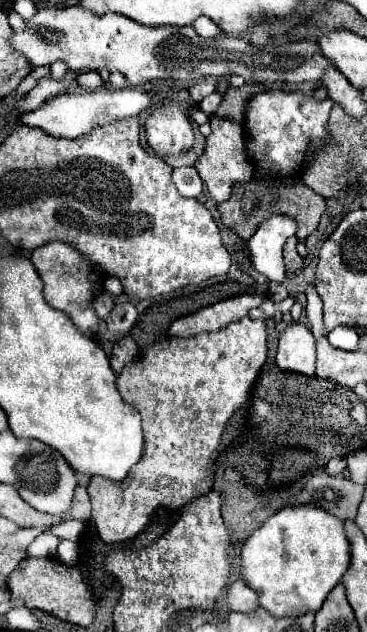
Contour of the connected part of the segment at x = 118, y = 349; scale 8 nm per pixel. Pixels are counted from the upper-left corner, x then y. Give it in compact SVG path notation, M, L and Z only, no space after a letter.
M124 337L118 345L114 345L114 353L112 353L112 359L110 359L112 369L114 369L116 373L120 373L122 367L124 367L126 363L130 363L136 355L138 355L138 347L136 347L134 339L132 339L132 337Z

